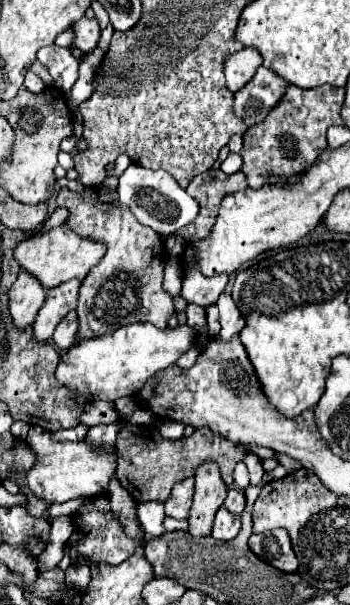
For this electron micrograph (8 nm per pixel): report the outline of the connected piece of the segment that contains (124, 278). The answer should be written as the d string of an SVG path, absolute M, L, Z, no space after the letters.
M102 186L84 188L84 194L76 194L68 188L60 188L56 204L68 208L70 216L64 226L72 228L78 236L92 242L106 244L106 256L92 268L92 272L82 280L78 292L78 322L80 334L76 334L76 344L80 340L98 338L114 332L124 324L152 322L156 328L166 328L170 316L174 314L172 296L162 290L162 240L160 236L142 226L126 206L120 206L114 192L106 194Z

